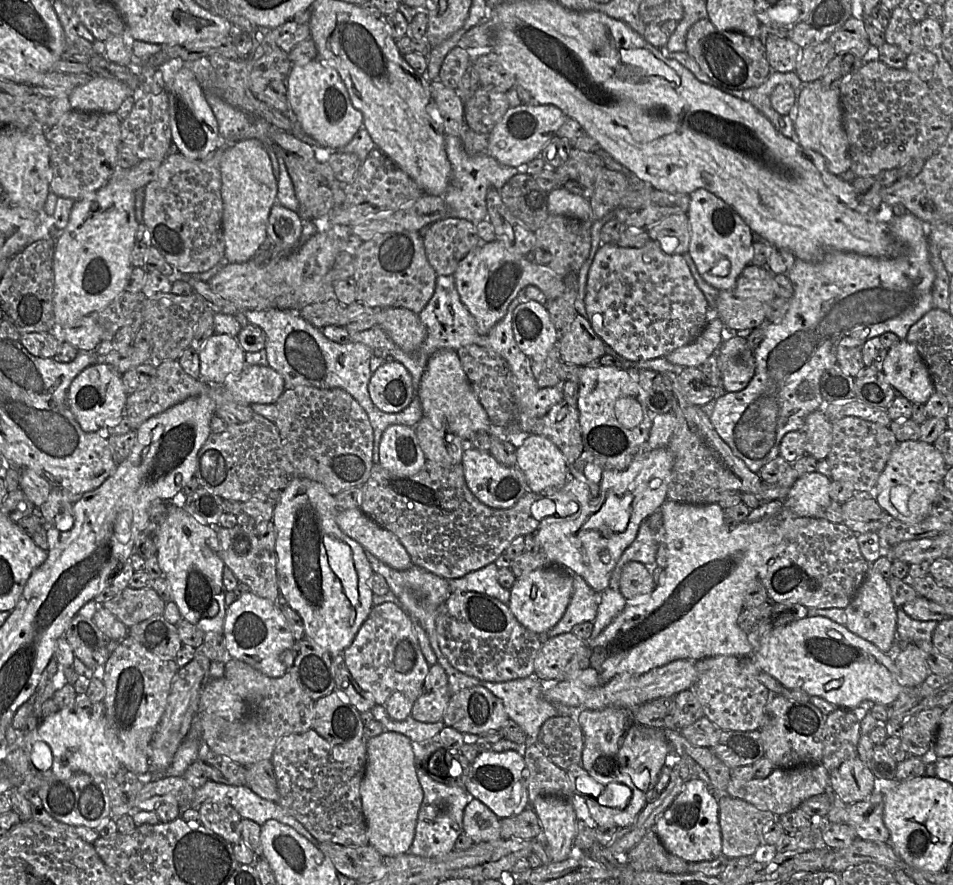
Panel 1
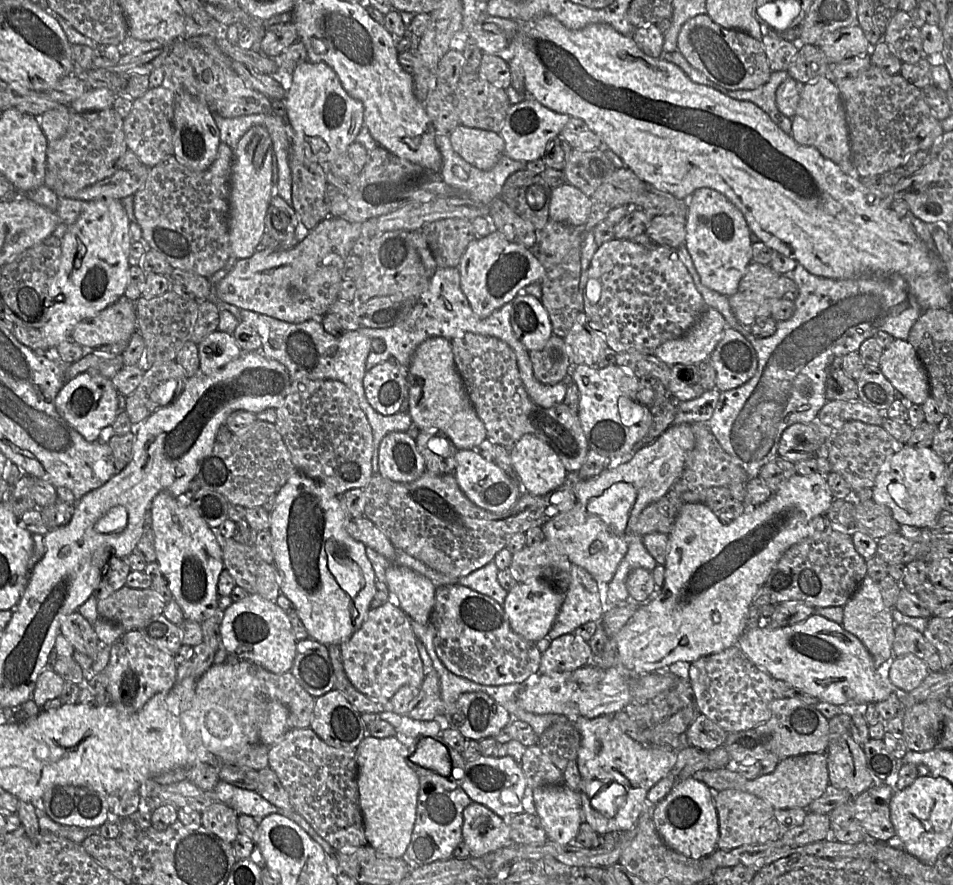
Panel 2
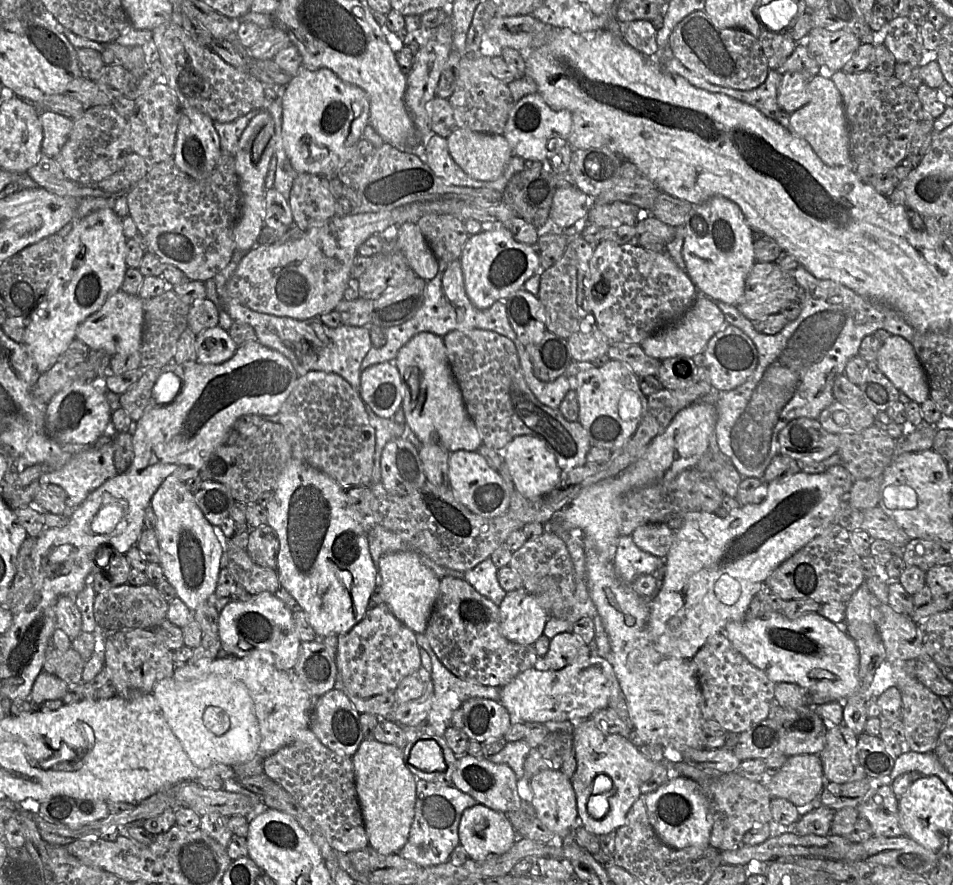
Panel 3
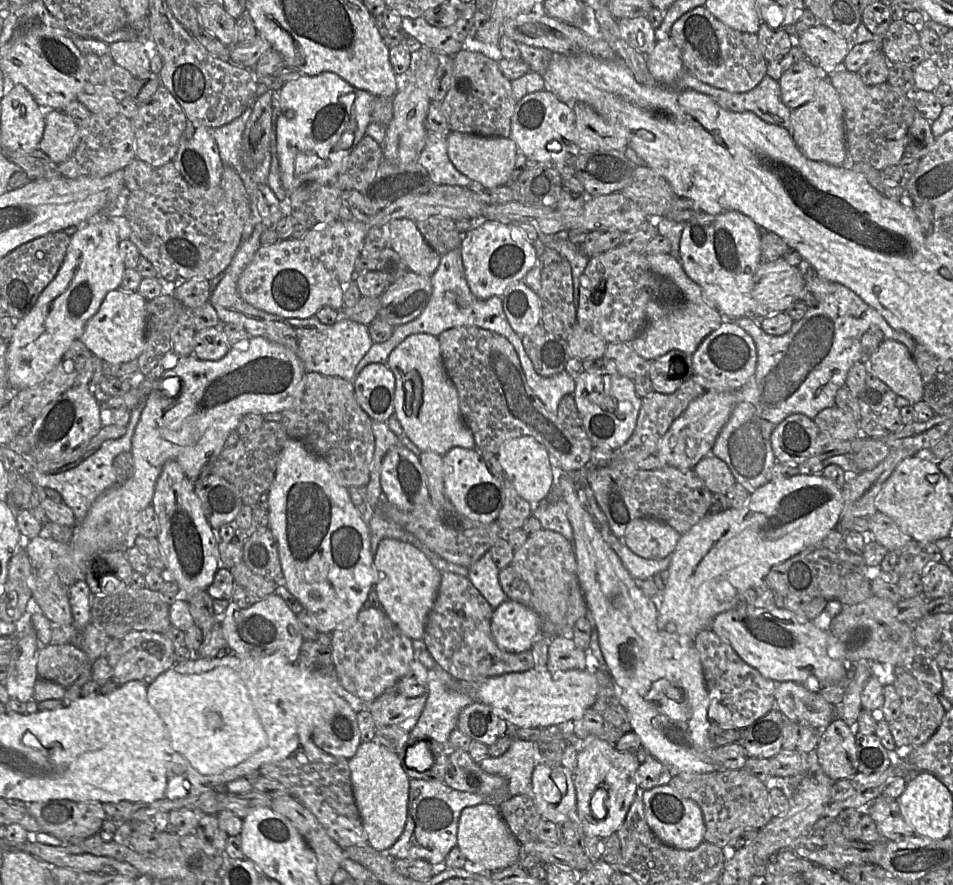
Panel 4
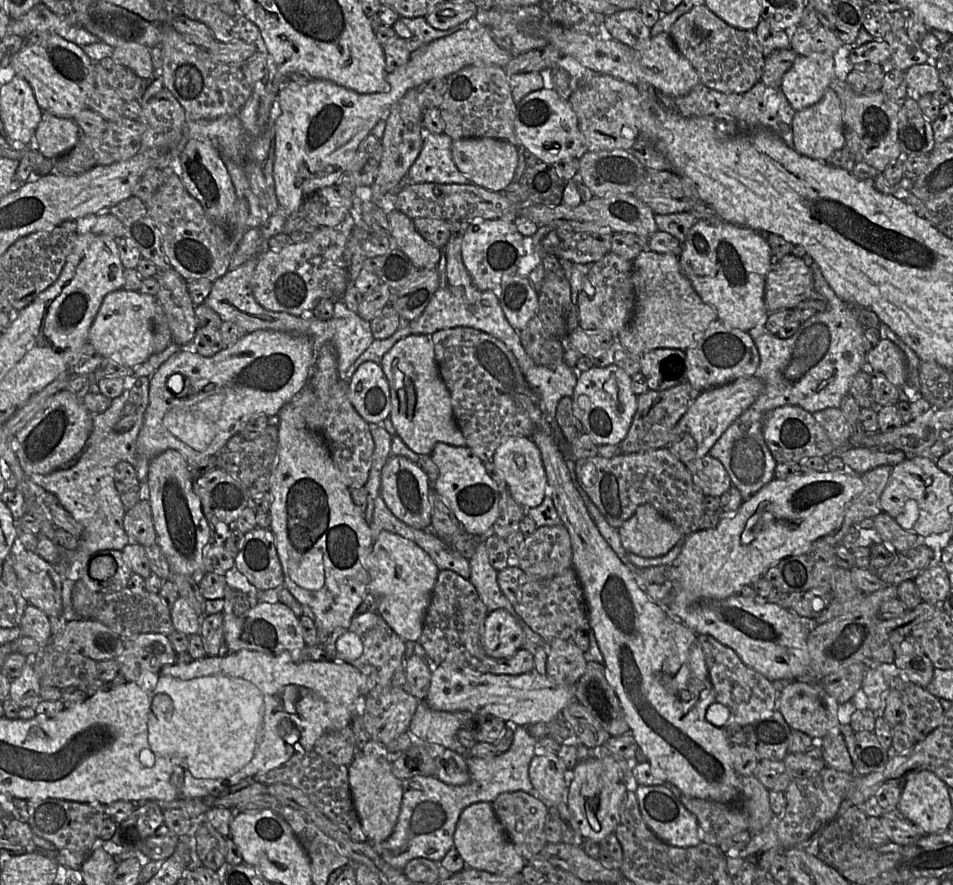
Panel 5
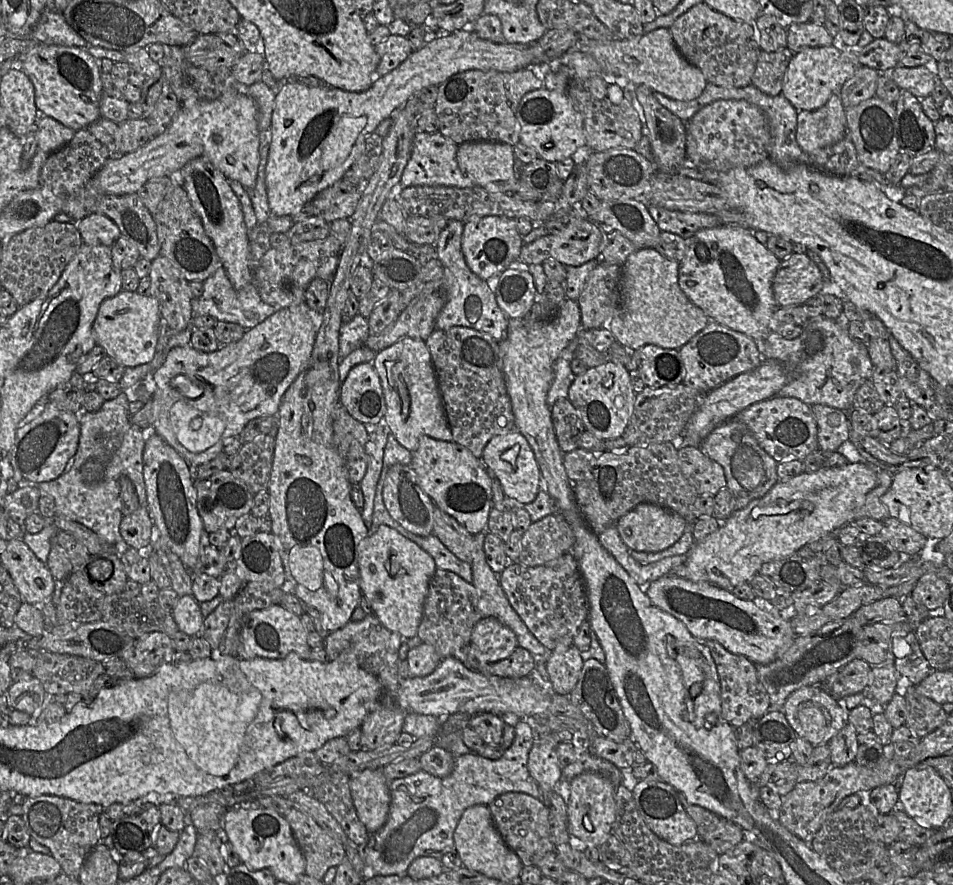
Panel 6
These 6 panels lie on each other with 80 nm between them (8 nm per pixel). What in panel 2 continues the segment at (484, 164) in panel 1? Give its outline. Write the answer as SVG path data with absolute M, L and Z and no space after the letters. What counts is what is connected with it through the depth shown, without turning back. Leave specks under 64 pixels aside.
M436 135L435 143L442 157L442 166L438 174L445 184L469 197L480 206L488 207L497 199L502 191L506 179L517 171L525 170L525 162L516 161L502 155L497 163L488 171L482 171L462 160L453 150L449 136Z

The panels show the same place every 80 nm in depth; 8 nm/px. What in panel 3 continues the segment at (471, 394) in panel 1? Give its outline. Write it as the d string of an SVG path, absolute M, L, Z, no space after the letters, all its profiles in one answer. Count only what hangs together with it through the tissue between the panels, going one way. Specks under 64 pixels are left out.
M422 332L411 338L393 362L401 377L406 425L421 444L440 443L448 452L478 451L482 445L479 431L468 415L461 390L452 374L443 337Z

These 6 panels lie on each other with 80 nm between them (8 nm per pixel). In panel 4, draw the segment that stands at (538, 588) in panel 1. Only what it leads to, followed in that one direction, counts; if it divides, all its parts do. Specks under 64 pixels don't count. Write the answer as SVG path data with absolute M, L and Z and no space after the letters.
M507 599L493 612L491 635L503 651L531 650L538 633L543 633L541 618L532 608Z

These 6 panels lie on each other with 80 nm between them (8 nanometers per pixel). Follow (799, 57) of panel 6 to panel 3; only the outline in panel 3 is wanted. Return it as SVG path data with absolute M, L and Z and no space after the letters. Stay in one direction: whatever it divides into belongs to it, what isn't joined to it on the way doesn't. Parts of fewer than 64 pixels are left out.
M786 72L782 76L777 101L781 109L792 114L809 101L808 82L801 72Z

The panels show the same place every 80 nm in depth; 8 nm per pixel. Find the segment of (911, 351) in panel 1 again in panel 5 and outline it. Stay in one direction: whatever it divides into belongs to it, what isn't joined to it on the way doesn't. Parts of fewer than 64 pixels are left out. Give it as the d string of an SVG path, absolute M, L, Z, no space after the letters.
M880 339L867 353L868 371L881 372L895 386L901 388L906 381L905 357L901 349L888 339Z

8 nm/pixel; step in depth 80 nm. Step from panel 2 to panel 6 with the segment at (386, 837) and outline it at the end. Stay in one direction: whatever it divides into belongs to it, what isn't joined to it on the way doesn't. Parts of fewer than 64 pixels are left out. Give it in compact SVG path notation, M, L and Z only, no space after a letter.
M366 769L350 775L353 804L369 834L379 831L387 821L391 801L389 783L382 769Z

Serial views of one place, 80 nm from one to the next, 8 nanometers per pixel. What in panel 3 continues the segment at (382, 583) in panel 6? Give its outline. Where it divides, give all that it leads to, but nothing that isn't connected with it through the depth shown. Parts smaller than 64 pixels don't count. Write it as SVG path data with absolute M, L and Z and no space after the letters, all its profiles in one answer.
M414 551L388 553L383 555L377 564L377 585L380 587L384 603L394 616L414 633L424 633L434 604L438 597L440 579L421 562L421 556Z

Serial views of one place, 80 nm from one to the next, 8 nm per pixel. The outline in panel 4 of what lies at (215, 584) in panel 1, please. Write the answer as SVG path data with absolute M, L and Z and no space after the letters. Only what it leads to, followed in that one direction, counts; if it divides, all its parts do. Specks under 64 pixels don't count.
M169 460L163 465L151 504L157 516L157 539L166 559L166 571L180 589L179 599L185 600L194 591L206 591L217 570L222 568L218 543L194 491L194 484L178 462Z

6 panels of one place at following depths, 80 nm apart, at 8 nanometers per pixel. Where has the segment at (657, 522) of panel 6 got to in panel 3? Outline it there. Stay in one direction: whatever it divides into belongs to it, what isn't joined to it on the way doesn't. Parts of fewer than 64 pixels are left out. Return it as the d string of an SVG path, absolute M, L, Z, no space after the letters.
M645 524L637 527L631 537L642 551L665 559L674 542L675 532L665 524Z

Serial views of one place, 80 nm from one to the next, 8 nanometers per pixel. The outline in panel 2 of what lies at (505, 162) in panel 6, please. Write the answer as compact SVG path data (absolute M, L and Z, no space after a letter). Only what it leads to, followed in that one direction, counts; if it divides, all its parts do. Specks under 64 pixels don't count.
M459 125L449 136L453 150L471 166L488 171L504 152L499 133Z

